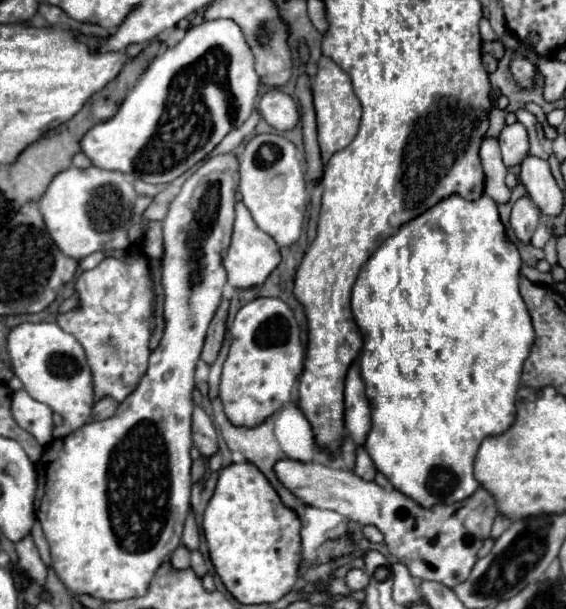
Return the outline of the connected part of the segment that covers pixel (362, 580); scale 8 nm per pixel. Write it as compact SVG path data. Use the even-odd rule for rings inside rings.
M351 569L345 577L345 583L351 591L363 591L365 589L365 583L369 583L369 577L365 575L363 569Z

